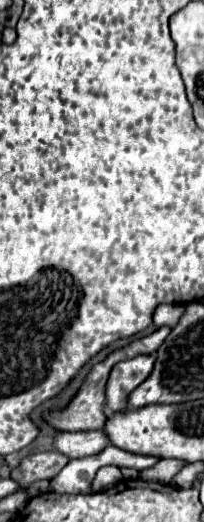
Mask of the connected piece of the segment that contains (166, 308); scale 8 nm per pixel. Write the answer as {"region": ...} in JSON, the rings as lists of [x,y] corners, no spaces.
{"region":[[[160,305],[154,313],[154,325],[156,327],[176,327],[176,323],[180,321],[180,317],[184,315],[186,311],[186,305]]]}

